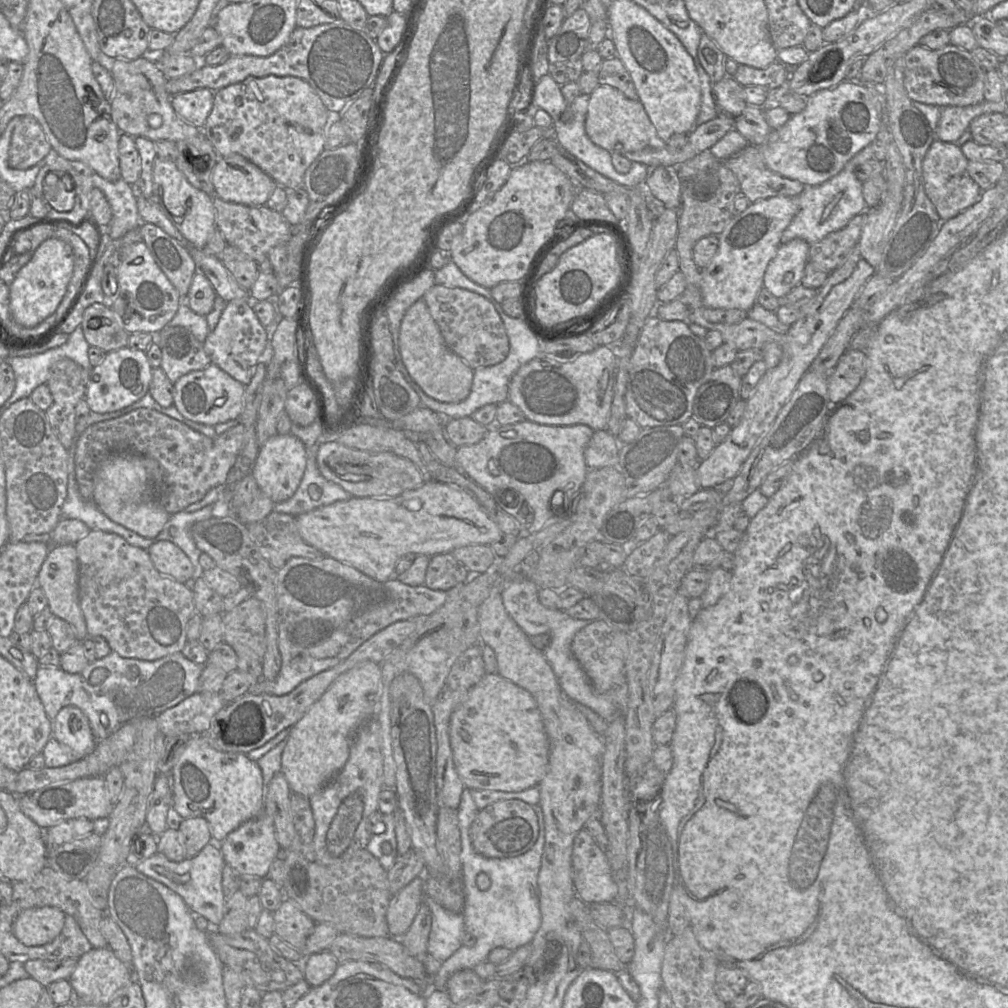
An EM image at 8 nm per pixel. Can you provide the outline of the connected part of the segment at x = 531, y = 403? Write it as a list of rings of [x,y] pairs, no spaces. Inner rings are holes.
[[[597,346],[593,351],[583,353],[571,360],[558,360],[556,357],[545,357],[539,355],[526,364],[522,365],[513,375],[509,383],[508,401],[518,406],[524,413],[526,420],[548,426],[570,426],[582,424],[590,427],[594,431],[607,430],[610,418],[611,405],[614,397],[615,379],[617,376],[617,351],[611,346]]]

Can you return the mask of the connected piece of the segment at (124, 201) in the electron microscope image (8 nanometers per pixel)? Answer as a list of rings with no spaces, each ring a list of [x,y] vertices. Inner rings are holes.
[[[95,172],[92,175],[92,180],[94,187],[103,192],[112,210],[112,219],[109,225],[101,227],[99,231],[103,232],[103,229],[106,229],[112,239],[121,239],[128,231],[139,227],[143,223],[137,209],[137,197],[139,194],[135,187],[125,182],[121,177],[116,181],[109,181]]]

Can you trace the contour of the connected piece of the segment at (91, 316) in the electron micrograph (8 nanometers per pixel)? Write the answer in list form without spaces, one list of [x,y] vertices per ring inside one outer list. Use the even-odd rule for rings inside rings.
[[[95,302],[88,306],[80,326],[88,344],[105,352],[128,345],[130,333],[124,329],[115,312],[106,303]]]

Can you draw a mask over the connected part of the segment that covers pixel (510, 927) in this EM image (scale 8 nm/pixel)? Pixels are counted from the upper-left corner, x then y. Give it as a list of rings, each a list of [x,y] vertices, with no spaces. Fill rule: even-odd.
[[[465,788],[459,807],[457,808],[460,838],[464,912],[452,913],[430,896],[423,894],[425,903],[432,915],[431,930],[428,937],[427,953],[442,962],[438,973],[431,978],[431,987],[438,991],[445,991],[450,976],[462,969],[472,969],[487,960],[491,950],[497,947],[515,951],[517,948],[529,944],[541,925],[539,908],[538,873],[545,843],[545,825],[541,806],[532,805],[538,819],[539,835],[530,850],[509,858],[487,858],[477,853],[469,835],[469,830],[479,809],[472,798],[470,788]],[[480,873],[488,875],[491,884],[487,890],[480,890],[476,878]],[[470,933],[476,938],[473,946],[463,945],[463,936]]]

